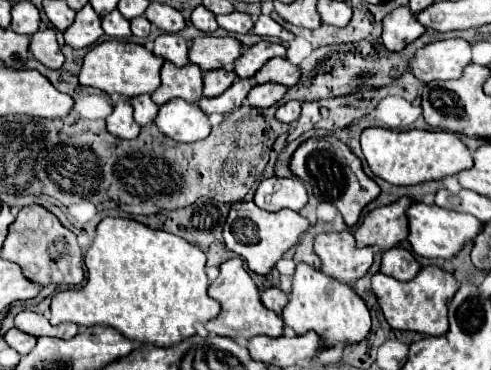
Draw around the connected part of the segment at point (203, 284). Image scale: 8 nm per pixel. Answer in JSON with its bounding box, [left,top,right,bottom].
[50,217,220,349]

